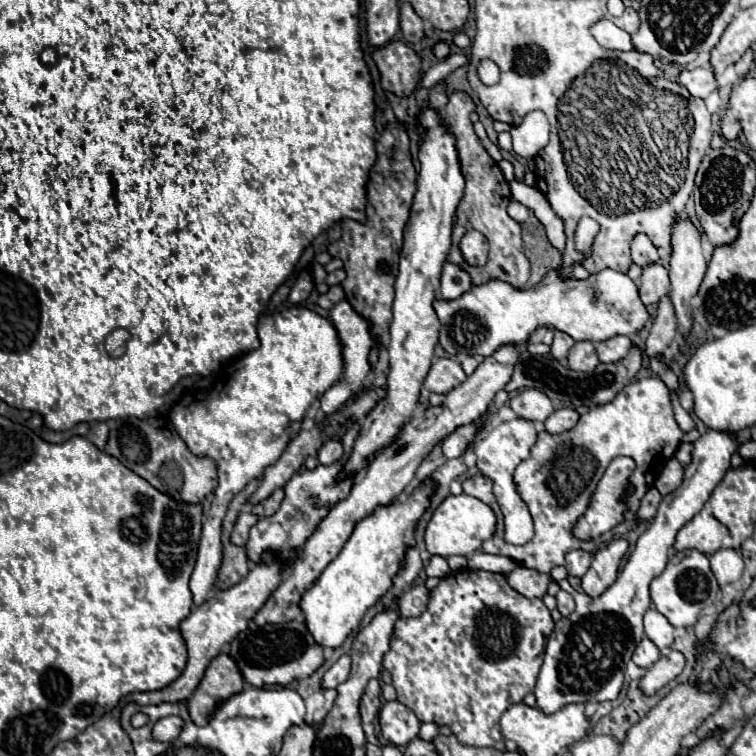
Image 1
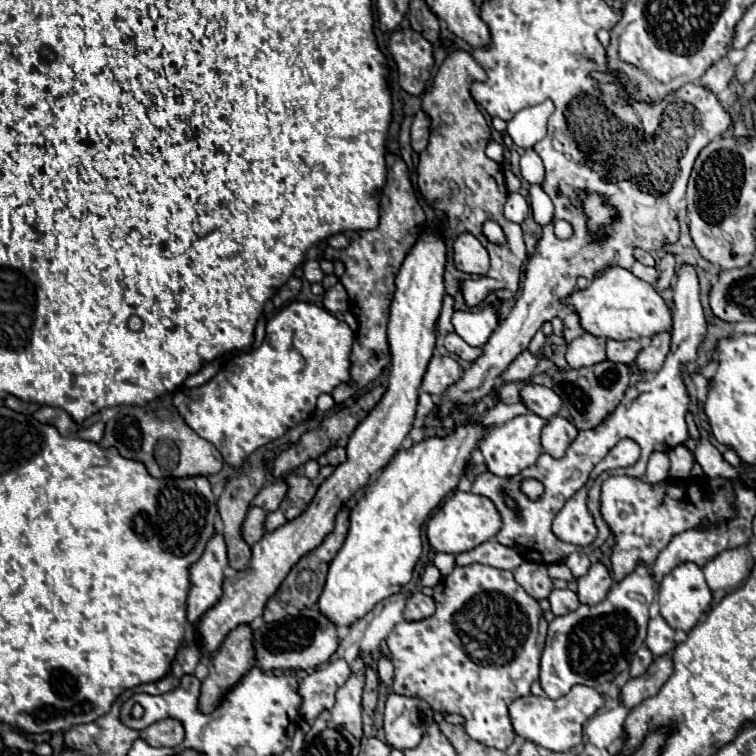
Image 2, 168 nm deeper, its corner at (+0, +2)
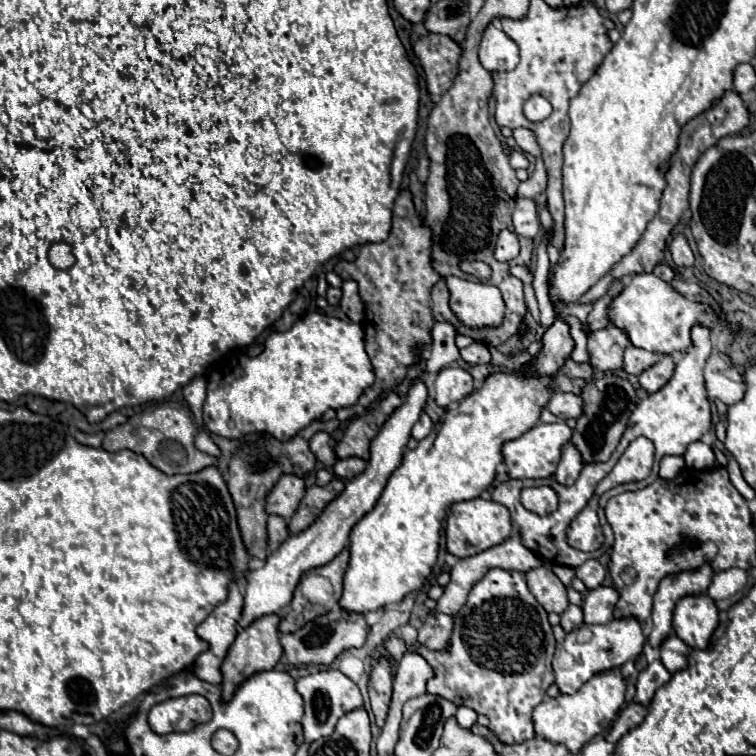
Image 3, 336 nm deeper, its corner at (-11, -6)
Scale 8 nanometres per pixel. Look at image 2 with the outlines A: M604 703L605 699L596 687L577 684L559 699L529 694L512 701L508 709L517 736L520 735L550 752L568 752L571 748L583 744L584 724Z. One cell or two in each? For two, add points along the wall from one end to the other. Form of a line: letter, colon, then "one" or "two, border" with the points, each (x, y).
A: one

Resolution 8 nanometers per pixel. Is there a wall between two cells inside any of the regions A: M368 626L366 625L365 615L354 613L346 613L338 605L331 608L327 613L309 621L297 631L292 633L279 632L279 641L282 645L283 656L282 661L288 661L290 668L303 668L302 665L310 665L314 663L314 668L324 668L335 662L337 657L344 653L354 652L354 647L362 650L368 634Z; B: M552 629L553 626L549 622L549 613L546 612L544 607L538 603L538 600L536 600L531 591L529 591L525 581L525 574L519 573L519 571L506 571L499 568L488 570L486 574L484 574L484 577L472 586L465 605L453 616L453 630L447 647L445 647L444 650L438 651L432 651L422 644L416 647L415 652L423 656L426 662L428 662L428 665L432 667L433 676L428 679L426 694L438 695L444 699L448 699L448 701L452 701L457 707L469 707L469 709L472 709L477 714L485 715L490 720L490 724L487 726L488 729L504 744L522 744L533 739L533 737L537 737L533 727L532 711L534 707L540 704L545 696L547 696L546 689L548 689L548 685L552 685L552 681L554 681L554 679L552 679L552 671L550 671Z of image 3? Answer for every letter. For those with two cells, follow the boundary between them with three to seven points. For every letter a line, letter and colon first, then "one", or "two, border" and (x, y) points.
A: one
B: one

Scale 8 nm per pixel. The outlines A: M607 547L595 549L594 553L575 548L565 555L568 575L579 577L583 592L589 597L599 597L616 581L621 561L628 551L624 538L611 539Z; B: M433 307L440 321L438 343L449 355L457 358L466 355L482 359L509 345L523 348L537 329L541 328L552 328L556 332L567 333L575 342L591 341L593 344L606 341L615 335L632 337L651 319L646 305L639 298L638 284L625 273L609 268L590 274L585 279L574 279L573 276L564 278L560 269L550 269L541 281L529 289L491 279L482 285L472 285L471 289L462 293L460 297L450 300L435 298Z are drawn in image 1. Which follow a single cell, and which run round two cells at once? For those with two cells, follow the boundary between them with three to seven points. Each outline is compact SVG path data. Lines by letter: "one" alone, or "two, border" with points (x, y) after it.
A: two, border (593, 553), (588, 569), (580, 578)
B: one

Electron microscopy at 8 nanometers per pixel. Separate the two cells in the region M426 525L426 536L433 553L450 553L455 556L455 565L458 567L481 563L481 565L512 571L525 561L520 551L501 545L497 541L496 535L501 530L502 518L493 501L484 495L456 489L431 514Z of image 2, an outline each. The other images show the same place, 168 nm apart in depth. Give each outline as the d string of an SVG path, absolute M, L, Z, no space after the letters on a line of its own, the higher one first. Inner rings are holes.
M456 489L431 514L426 525L426 536L433 553L450 553L455 556L464 551L471 551L489 539L496 538L497 533L501 530L502 518L493 501L488 497Z
M496 538L477 545L471 551L464 551L464 553L455 555L455 565L458 567L481 563L481 565L512 571L524 561L525 557L521 555L520 551L516 551L513 547L501 545Z

